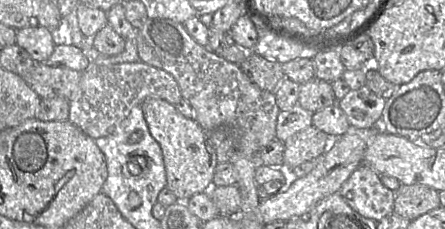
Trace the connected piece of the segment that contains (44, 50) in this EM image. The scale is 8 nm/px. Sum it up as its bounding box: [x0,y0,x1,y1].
[16,27,56,63]

